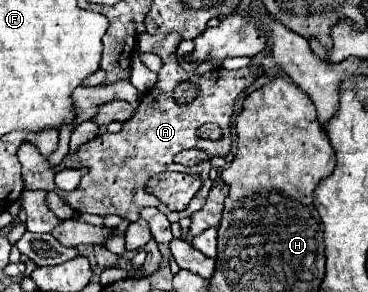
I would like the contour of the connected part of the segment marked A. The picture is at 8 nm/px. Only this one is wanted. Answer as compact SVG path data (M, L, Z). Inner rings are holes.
M144 32L138 35L137 51L157 54L162 58L164 65L162 65L160 75L158 75L160 81L148 93L142 95L142 101L140 101L138 109L134 111L134 117L130 117L130 121L126 121L122 125L122 131L104 133L104 135L90 139L88 143L80 145L76 153L68 153L62 159L62 163L58 163L56 167L52 167L48 163L48 157L38 153L36 145L22 143L18 149L18 161L22 163L24 189L54 191L54 189L58 189L54 185L54 173L58 173L60 169L72 167L72 169L82 171L82 179L80 179L78 189L70 191L70 193L60 191L56 195L60 195L62 201L66 201L78 213L96 213L96 215L116 213L120 217L126 217L128 221L136 221L140 217L140 211L144 207L152 205L152 207L158 207L172 223L196 213L204 205L208 191L212 187L212 181L208 179L210 159L214 155L226 155L230 151L230 141L232 141L230 139L230 119L234 113L234 101L246 87L252 85L254 77L260 75L260 69L256 65L248 65L248 67L242 67L238 71L210 69L208 73L198 75L194 65L190 69L177 60L176 47L178 47L178 43L180 43L180 39L176 33L174 35L172 33L150 35ZM182 81L190 81L190 83L198 85L198 97L194 97L194 101L190 101L190 103L174 101L174 89ZM204 123L216 123L222 129L222 137L218 141L200 139L196 135L196 131ZM190 147L204 149L208 153L208 159L192 169L176 165L174 155L178 151L190 149ZM162 171L178 171L178 173L188 173L188 175L198 173L200 179L204 181L204 185L200 187L200 191L194 195L194 199L190 201L190 205L184 211L170 211L160 199L156 199L154 195L150 195L146 191L146 183L150 181L150 177L154 177L156 173L162 173Z

